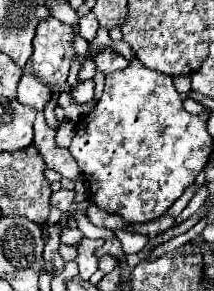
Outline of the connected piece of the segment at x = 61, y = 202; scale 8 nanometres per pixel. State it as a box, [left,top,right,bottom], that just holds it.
[51,189,75,213]

